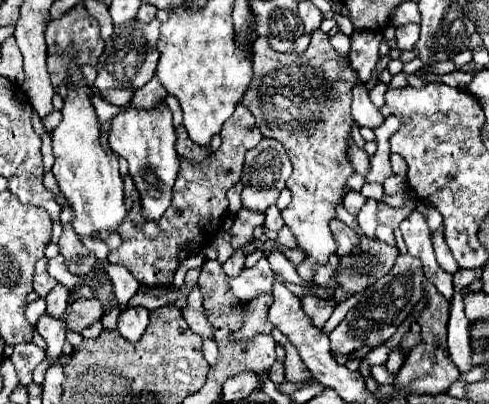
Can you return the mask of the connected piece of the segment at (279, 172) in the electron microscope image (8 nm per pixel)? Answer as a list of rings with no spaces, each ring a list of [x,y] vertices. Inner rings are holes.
[[[263,138],[255,148],[251,148],[245,154],[245,166],[241,174],[243,206],[249,210],[267,210],[271,204],[277,202],[279,192],[285,188],[289,176],[291,176],[291,162],[283,144],[273,138]]]

